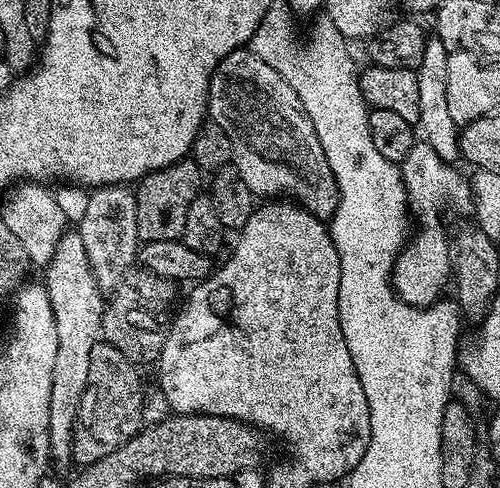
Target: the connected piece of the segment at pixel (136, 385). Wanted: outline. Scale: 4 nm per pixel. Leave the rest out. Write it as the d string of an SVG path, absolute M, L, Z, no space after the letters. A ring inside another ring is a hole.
M106 340L97 341L94 351L90 351L90 379L82 395L72 436L72 460L77 466L98 463L98 459L110 455L110 451L118 451L122 443L144 428L146 388L140 382L140 373L141 370L128 361L118 347Z

